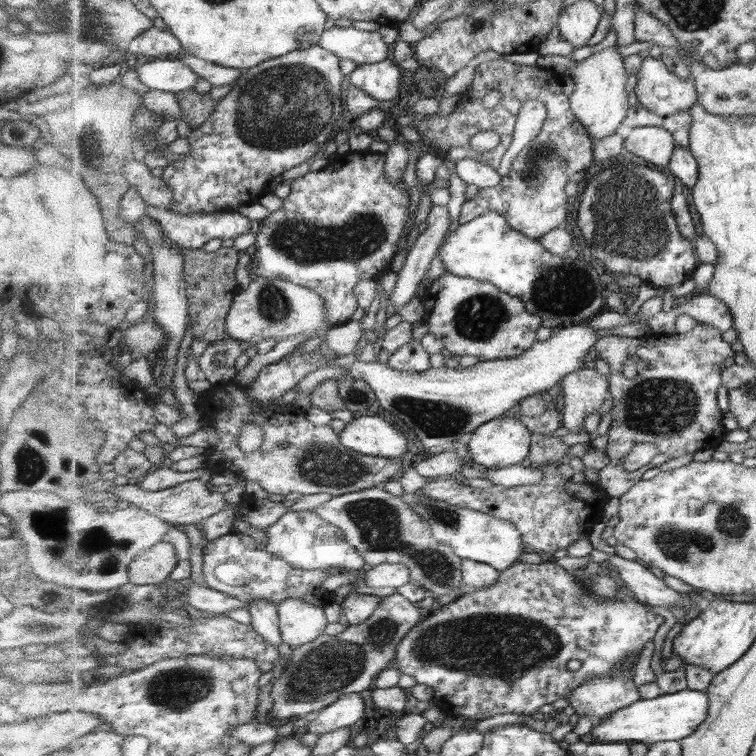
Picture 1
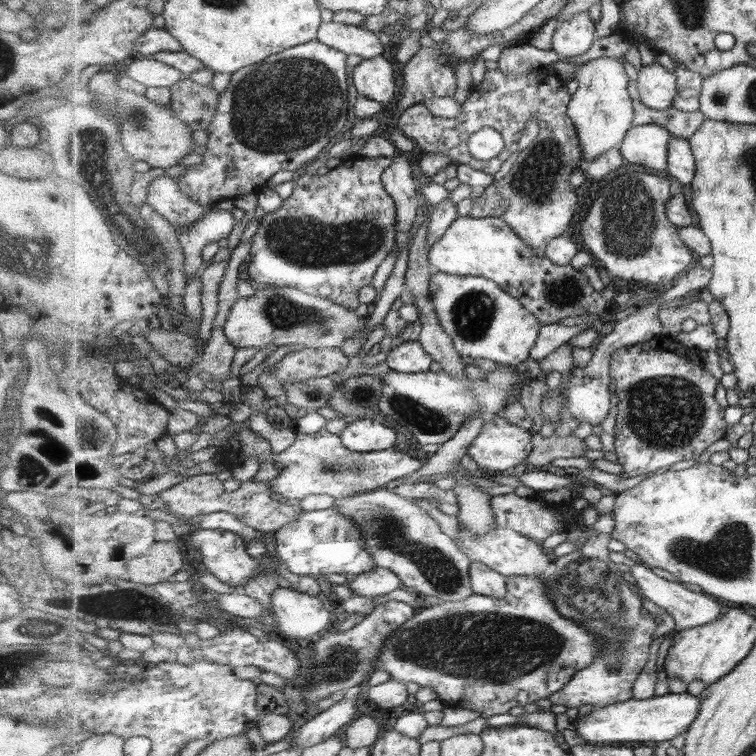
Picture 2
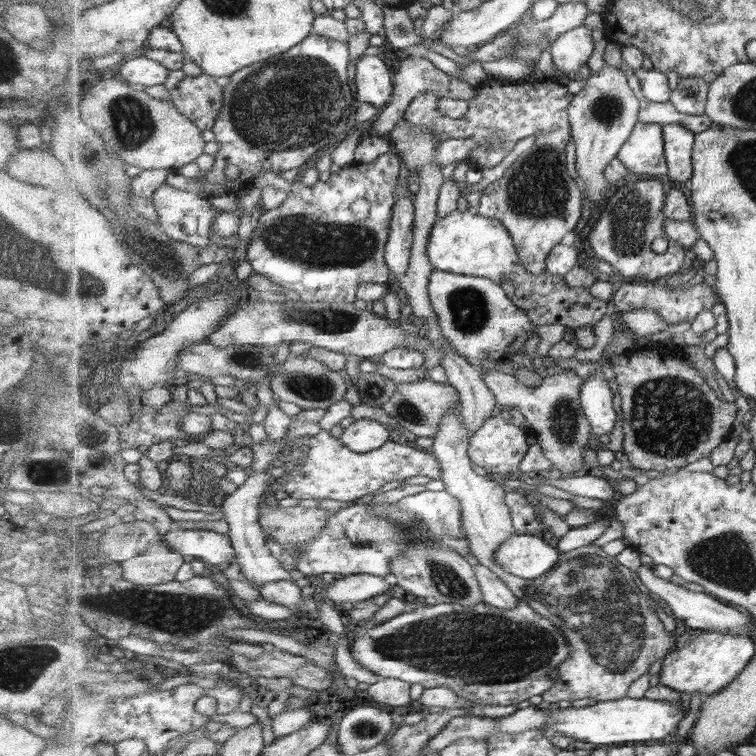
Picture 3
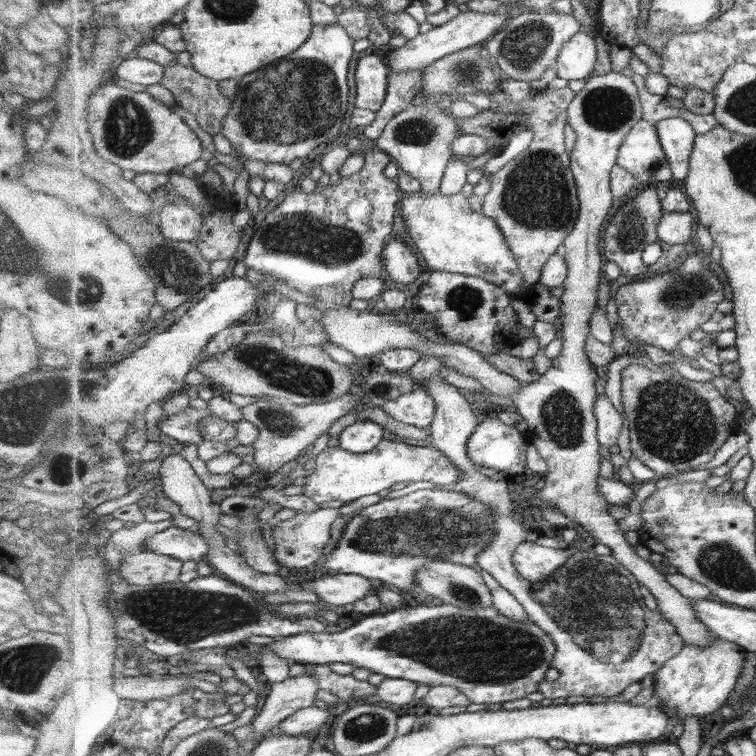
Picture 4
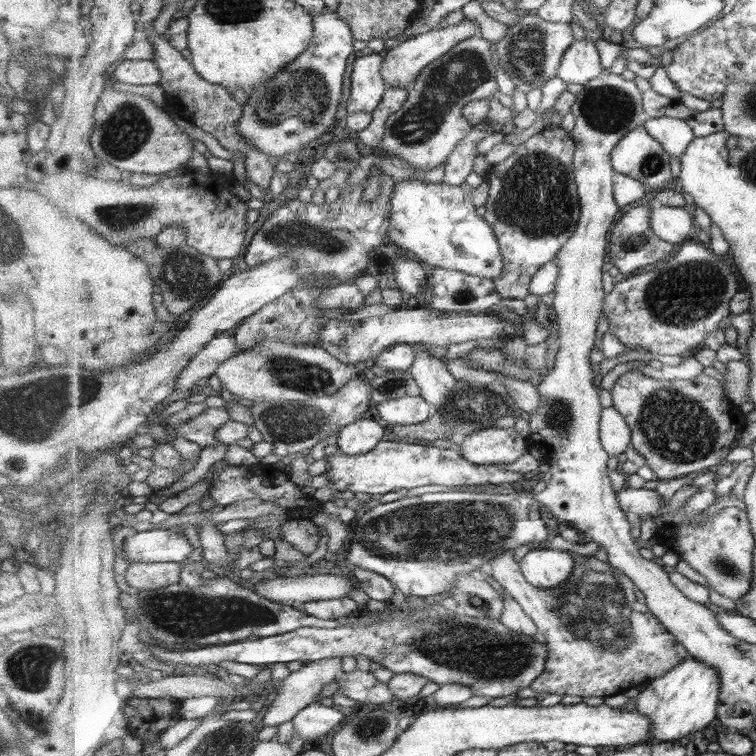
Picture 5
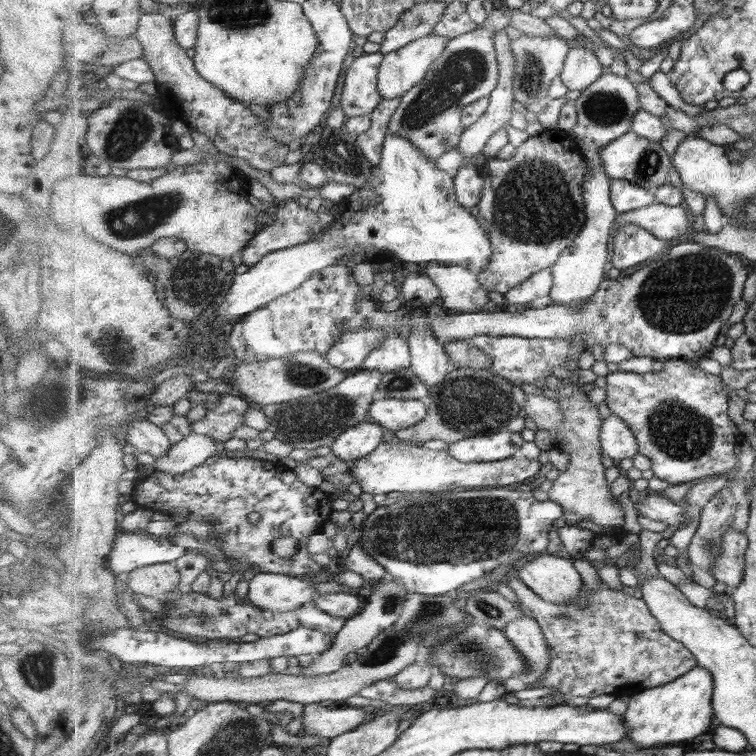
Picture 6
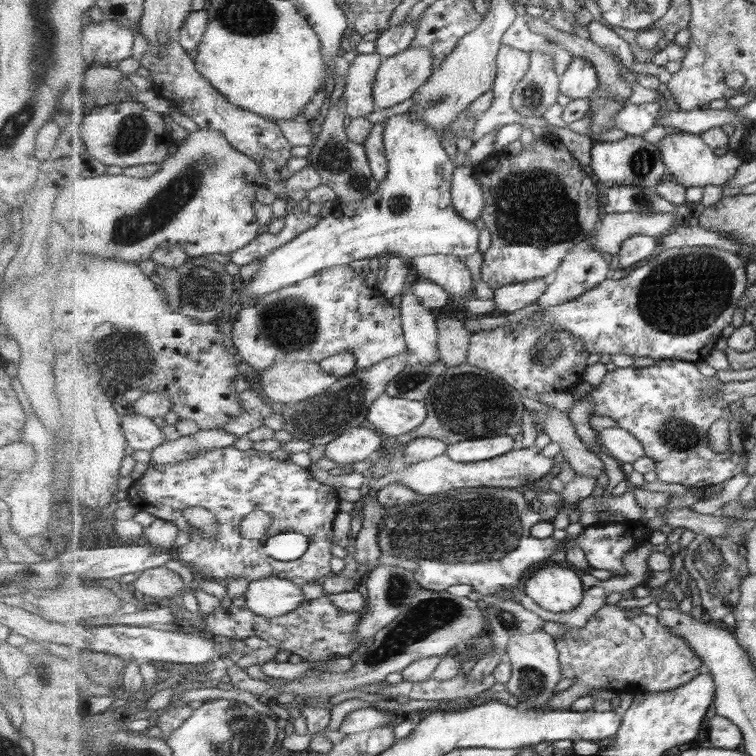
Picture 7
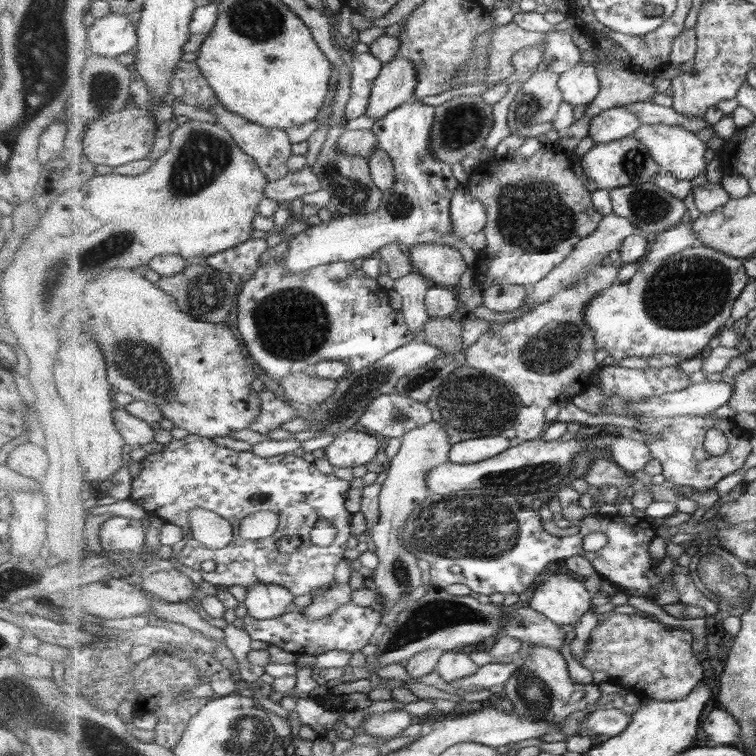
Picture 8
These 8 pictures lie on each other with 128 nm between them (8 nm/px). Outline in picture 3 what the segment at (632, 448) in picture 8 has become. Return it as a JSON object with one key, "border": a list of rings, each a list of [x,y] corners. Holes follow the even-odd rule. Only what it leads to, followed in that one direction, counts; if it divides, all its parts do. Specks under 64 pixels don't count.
{"border":[[[600,368],[585,379],[581,392],[581,406],[589,419],[595,436],[605,436],[615,429],[617,410],[613,408],[613,390]]]}

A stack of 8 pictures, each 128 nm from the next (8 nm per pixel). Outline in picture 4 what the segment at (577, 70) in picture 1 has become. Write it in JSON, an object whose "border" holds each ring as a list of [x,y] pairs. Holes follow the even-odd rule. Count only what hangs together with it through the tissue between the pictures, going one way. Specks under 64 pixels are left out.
{"border":[[[614,70],[601,76],[593,76],[586,81],[584,88],[577,92],[576,97],[568,108],[568,113],[569,124],[576,133],[575,145],[571,151],[572,163],[570,167],[578,187],[580,214],[573,232],[564,242],[568,275],[562,284],[563,294],[560,296],[563,320],[557,327],[562,332],[562,350],[557,357],[551,360],[551,367],[540,376],[537,382],[524,383],[515,395],[509,397],[509,400],[515,405],[515,411],[524,419],[523,428],[526,431],[528,443],[534,445],[543,456],[543,459],[547,460],[548,475],[544,479],[546,485],[542,489],[530,489],[528,487],[521,489],[517,487],[517,490],[527,494],[535,503],[552,502],[568,519],[580,524],[594,538],[595,543],[609,547],[613,551],[612,556],[627,570],[631,570],[632,575],[640,582],[640,586],[646,587],[654,596],[658,604],[658,610],[675,626],[677,634],[683,637],[684,642],[699,648],[706,648],[714,640],[714,634],[699,618],[692,600],[683,596],[667,580],[667,574],[660,565],[651,563],[649,560],[643,560],[635,552],[635,546],[629,544],[625,532],[619,528],[619,519],[609,514],[607,506],[610,506],[610,502],[599,488],[599,481],[602,478],[602,444],[598,440],[598,418],[593,410],[595,409],[595,403],[597,403],[595,382],[599,378],[597,377],[597,372],[593,369],[590,358],[587,356],[586,342],[592,335],[590,322],[594,318],[594,312],[598,308],[599,302],[599,287],[601,286],[601,272],[603,272],[601,232],[603,232],[605,222],[607,222],[607,218],[609,218],[609,214],[613,210],[613,204],[615,204],[611,175],[614,166],[617,165],[621,145],[626,141],[627,135],[634,129],[634,126],[644,119],[644,108],[640,98],[639,87],[632,77],[625,76],[625,74]]]}

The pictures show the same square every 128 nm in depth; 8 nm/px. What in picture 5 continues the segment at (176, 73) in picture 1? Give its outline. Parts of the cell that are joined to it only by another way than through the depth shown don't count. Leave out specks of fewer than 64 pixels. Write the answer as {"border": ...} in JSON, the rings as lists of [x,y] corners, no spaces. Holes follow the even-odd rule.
{"border":[[[123,60],[116,65],[112,75],[117,81],[127,84],[160,84],[162,79],[159,67],[151,60]]]}

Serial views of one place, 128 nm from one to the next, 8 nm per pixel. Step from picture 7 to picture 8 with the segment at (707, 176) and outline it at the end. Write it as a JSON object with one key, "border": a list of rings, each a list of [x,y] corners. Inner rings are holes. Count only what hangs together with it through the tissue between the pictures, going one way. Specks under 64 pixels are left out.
{"border":[[[667,123],[654,125],[641,125],[633,134],[650,150],[652,157],[679,180],[693,180],[695,176],[705,173],[707,162],[705,152],[708,143],[703,142],[698,133],[691,132],[683,125],[669,126]]]}

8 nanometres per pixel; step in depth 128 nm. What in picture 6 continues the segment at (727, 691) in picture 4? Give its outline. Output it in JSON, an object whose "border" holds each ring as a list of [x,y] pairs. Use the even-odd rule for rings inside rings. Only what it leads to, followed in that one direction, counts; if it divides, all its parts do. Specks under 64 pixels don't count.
{"border":[[[698,665],[677,681],[633,694],[624,712],[628,738],[641,749],[652,751],[659,746],[681,744],[683,740],[697,738],[713,724],[713,697],[714,676],[710,670]]]}

